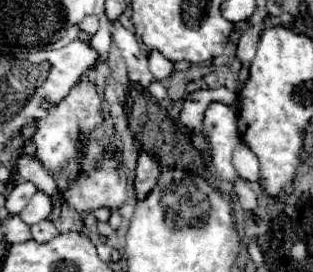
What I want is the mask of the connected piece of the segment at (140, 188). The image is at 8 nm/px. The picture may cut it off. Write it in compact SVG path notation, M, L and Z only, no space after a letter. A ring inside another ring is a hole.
M141 152L139 162L137 162L137 170L135 170L135 194L137 194L137 200L147 198L151 188L155 188L159 174L161 174L161 170L159 170L159 164L153 160L153 156L149 156L147 152Z

